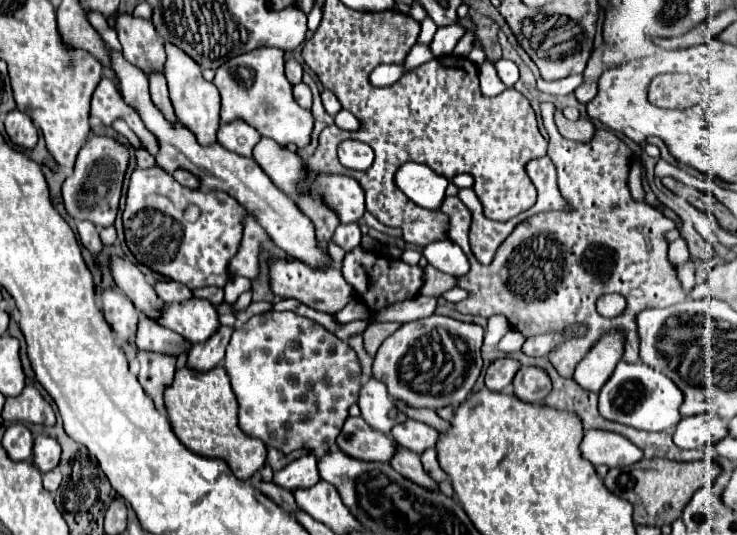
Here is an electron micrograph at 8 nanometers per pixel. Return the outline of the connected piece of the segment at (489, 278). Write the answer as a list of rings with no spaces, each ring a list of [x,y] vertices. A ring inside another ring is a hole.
[[[542,102],[540,104],[542,122],[548,132],[548,156],[554,162],[558,170],[558,184],[562,198],[570,204],[570,210],[554,210],[554,212],[542,212],[540,216],[532,216],[524,222],[520,222],[514,228],[514,234],[510,234],[502,246],[498,248],[498,254],[494,256],[494,262],[490,266],[480,264],[469,245],[469,229],[471,225],[471,212],[456,198],[448,196],[442,202],[442,212],[450,218],[448,238],[456,242],[464,254],[470,260],[470,272],[464,276],[458,276],[456,282],[460,288],[468,292],[468,298],[456,304],[456,310],[460,314],[474,314],[482,318],[490,318],[494,314],[504,316],[510,322],[510,328],[520,332],[524,338],[552,332],[552,330],[566,330],[574,322],[586,322],[588,332],[584,338],[570,340],[568,344],[562,344],[558,350],[549,354],[552,366],[558,370],[562,378],[572,378],[576,364],[588,354],[592,344],[596,344],[606,332],[612,328],[620,328],[624,332],[624,362],[638,362],[638,336],[636,336],[636,316],[640,310],[646,308],[666,308],[674,306],[678,302],[684,302],[686,292],[680,288],[680,282],[676,278],[676,266],[670,264],[666,252],[668,242],[664,234],[672,228],[676,228],[676,222],[662,216],[660,210],[646,202],[634,202],[630,198],[628,190],[628,172],[630,172],[630,156],[632,150],[610,130],[596,130],[594,138],[590,142],[574,142],[560,136],[556,130],[556,124],[552,120],[554,116],[554,104]],[[604,294],[620,294],[626,298],[628,306],[622,316],[618,318],[604,318],[596,312],[596,300]]]

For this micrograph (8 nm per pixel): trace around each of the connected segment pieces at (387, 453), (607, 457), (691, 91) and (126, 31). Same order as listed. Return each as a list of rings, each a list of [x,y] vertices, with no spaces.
[[[348,418],[336,444],[344,454],[364,462],[388,464],[396,456],[396,442],[390,436],[372,430],[364,418]]]
[[[588,430],[584,434],[580,446],[582,458],[586,458],[594,466],[632,466],[632,462],[642,460],[642,450],[638,450],[630,440],[620,434],[604,432],[604,430]]]
[[[660,74],[648,88],[648,100],[660,108],[690,108],[700,100],[700,94],[700,82],[688,74]]]
[[[118,14],[114,28],[118,30],[122,54],[130,64],[142,68],[142,72],[146,74],[150,74],[150,70],[164,74],[164,42],[160,40],[150,20],[134,18],[130,14]]]

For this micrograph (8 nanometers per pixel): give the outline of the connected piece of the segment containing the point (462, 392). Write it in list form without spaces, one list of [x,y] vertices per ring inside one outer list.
[[[432,314],[422,320],[402,324],[388,336],[374,356],[372,376],[386,384],[388,394],[408,408],[444,408],[462,404],[482,370],[480,346],[484,330],[476,324]]]

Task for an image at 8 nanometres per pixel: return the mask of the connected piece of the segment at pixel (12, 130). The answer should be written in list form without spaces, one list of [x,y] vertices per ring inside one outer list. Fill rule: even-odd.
[[[12,110],[6,116],[4,124],[6,124],[6,134],[12,144],[16,144],[24,150],[32,150],[38,144],[38,130],[34,128],[28,114],[24,114],[20,110]]]

